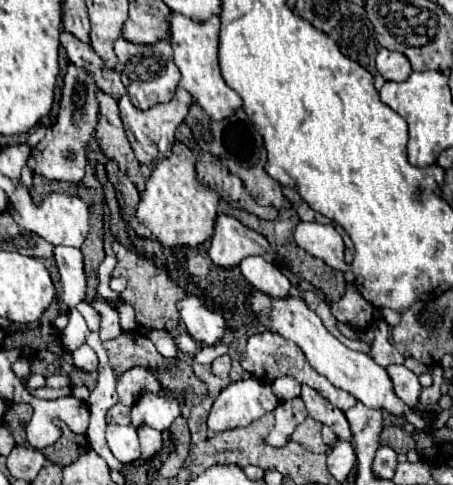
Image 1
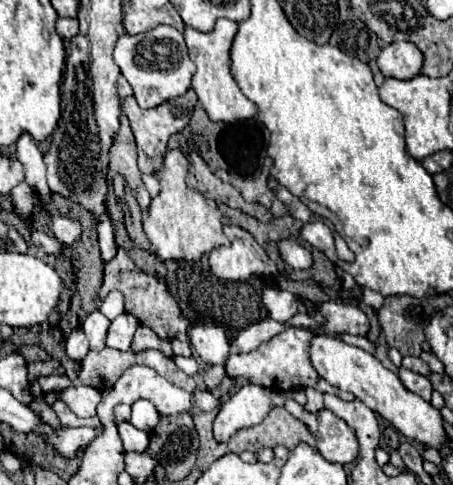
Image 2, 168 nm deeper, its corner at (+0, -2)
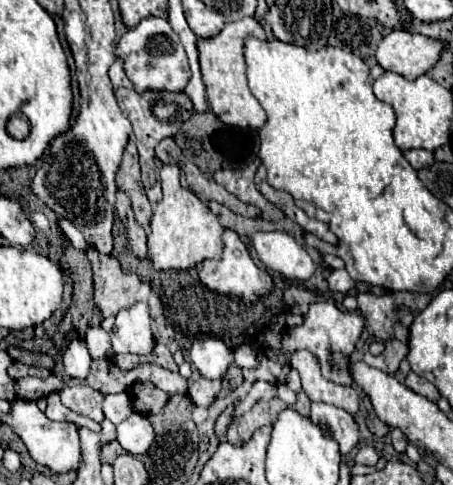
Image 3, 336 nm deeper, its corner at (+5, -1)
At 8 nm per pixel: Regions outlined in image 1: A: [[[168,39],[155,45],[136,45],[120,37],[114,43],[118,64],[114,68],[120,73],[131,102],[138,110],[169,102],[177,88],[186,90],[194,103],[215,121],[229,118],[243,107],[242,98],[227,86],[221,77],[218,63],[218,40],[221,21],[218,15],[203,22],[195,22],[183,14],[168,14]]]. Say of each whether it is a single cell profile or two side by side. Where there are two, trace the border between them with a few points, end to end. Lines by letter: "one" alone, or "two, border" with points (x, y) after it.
A: two, border (168, 39), (172, 62), (179, 72), (178, 87)

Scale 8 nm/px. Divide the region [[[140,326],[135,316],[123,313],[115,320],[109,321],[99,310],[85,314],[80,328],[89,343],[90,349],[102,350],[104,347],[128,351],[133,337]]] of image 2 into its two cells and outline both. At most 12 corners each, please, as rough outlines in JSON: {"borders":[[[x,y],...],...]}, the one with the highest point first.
{"borders":[[[99,310],[85,314],[80,328],[90,349],[106,347],[111,321]],[[132,314],[109,326],[106,347],[130,350],[139,326]]]}

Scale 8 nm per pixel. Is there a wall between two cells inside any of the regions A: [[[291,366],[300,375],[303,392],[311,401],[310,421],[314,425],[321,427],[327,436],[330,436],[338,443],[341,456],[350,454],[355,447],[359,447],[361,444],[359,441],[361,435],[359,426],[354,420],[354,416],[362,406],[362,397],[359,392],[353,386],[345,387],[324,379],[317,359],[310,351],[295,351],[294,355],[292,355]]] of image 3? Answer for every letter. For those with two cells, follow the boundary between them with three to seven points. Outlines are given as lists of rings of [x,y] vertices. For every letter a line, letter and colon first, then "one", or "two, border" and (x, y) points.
A: two, border (311, 403), (327, 402), (343, 408), (353, 416)

